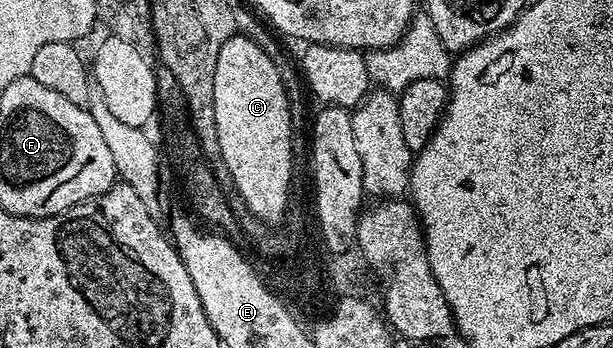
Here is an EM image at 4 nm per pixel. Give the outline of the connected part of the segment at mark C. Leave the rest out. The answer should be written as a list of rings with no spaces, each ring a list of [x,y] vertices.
[[[237,33],[233,37],[229,37],[229,41],[225,41],[225,45],[221,45],[221,53],[217,53],[217,73],[213,73],[213,101],[217,109],[217,141],[221,141],[221,157],[224,158],[225,165],[229,167],[229,173],[232,174],[238,192],[241,193],[246,205],[257,217],[274,225],[279,223],[289,207],[287,194],[291,191],[291,118],[293,118],[293,112],[291,103],[287,100],[285,85],[281,81],[281,73],[277,69],[277,65],[273,65],[269,53],[265,53],[265,49],[257,46],[249,36]]]

